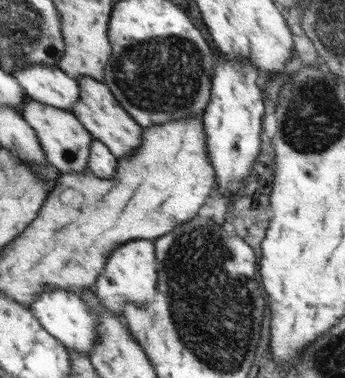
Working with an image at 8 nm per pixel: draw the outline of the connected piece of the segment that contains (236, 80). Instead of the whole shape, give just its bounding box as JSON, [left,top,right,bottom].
[202,53,264,205]

